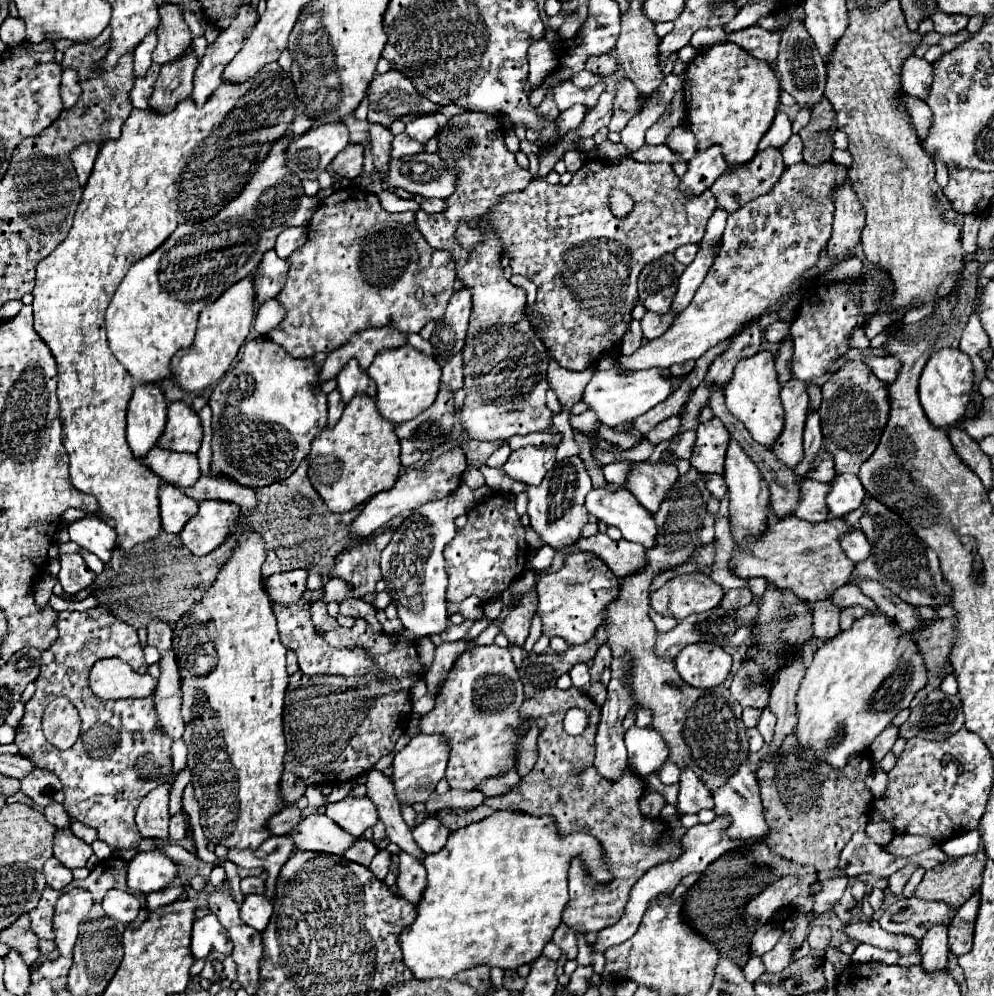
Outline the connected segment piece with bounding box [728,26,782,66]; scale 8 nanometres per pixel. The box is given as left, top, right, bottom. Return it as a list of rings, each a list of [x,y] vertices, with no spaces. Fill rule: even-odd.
[[[752,26],[752,28],[732,32],[732,34],[728,34],[728,38],[730,38],[730,42],[738,44],[742,50],[752,54],[754,58],[764,60],[770,66],[774,66],[781,33],[780,30],[778,32],[768,32],[760,26]]]

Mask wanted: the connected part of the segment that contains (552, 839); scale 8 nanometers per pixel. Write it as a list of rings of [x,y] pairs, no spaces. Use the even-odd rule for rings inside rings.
[[[506,810],[506,812],[494,812],[492,816],[476,822],[476,824],[470,824],[466,828],[460,828],[460,830],[452,832],[448,842],[446,842],[446,846],[438,854],[428,854],[424,858],[424,862],[422,862],[424,868],[428,870],[428,886],[424,890],[424,896],[422,896],[420,904],[418,904],[418,918],[414,920],[412,926],[408,926],[408,930],[404,930],[400,934],[400,946],[402,946],[402,952],[404,952],[404,964],[412,970],[412,974],[418,980],[452,978],[460,970],[466,970],[466,968],[472,968],[472,966],[480,966],[480,964],[498,966],[502,970],[516,970],[522,964],[532,964],[536,958],[542,956],[542,948],[552,940],[554,930],[562,922],[562,910],[568,904],[568,868],[570,868],[570,862],[574,858],[584,862],[586,870],[592,874],[596,884],[604,884],[606,886],[608,880],[612,880],[610,866],[602,860],[604,858],[604,848],[600,846],[600,840],[596,840],[596,838],[592,838],[592,834],[584,834],[584,832],[562,836],[556,830],[556,820],[552,816],[530,816],[530,814]]]

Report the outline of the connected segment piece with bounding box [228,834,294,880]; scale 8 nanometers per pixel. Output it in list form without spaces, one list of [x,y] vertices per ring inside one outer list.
[[[288,834],[272,836],[268,842],[260,846],[260,850],[238,850],[232,848],[228,852],[230,860],[236,866],[262,866],[268,872],[268,878],[278,878],[280,868],[294,852],[294,842]]]

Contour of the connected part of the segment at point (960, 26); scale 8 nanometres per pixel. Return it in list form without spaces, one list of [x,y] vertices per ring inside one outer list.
[[[936,12],[932,16],[932,22],[934,22],[934,30],[940,34],[958,34],[960,30],[964,30],[968,26],[968,16]]]

